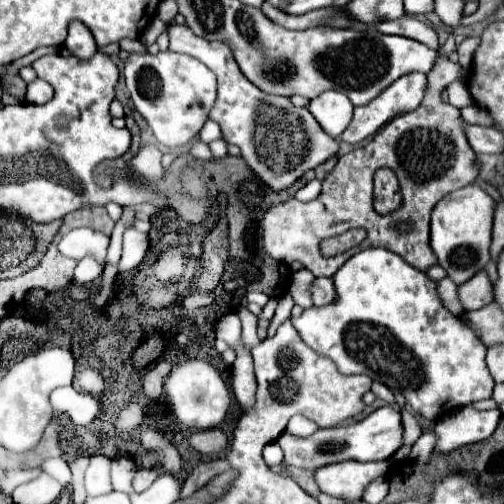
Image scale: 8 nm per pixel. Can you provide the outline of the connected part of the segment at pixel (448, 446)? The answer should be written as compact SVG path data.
M464 406L454 414L440 418L434 426L434 434L436 434L434 452L448 454L454 448L488 438L496 430L500 416L502 412L499 408L478 412L472 410L470 406Z

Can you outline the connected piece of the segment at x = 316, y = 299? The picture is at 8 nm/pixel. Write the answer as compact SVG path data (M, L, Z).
M316 278L310 286L310 296L314 306L324 306L334 300L334 284L330 278Z

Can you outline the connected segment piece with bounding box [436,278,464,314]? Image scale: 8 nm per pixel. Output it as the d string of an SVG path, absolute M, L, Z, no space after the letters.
M442 278L442 280L436 282L436 292L438 292L442 304L444 304L452 314L462 314L464 310L462 310L462 306L460 306L458 298L456 298L456 290L458 290L458 286L456 286L450 278Z

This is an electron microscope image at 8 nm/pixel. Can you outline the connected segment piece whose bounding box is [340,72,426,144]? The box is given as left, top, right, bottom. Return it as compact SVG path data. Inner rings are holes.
M412 72L412 74L406 74L406 76L398 78L398 80L396 80L394 84L390 84L382 94L378 94L370 104L366 104L366 106L356 106L356 108L354 108L352 122L350 122L350 126L342 132L340 140L350 142L350 144L356 144L356 142L362 142L362 140L368 138L368 136L374 136L388 120L396 118L398 114L406 114L406 112L410 112L410 110L416 110L418 104L422 102L422 98L424 98L424 90L426 90L426 74Z

